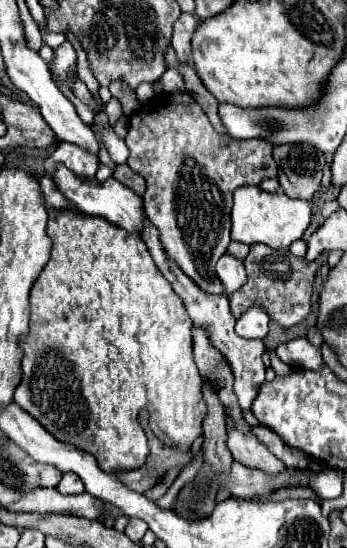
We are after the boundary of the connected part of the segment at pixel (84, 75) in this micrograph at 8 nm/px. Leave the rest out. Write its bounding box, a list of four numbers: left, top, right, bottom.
[64,33,100,103]

